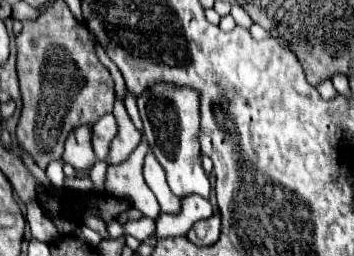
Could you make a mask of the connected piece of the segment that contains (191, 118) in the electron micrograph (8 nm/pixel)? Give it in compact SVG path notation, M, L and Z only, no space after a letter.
M154 85L142 97L138 97L140 117L144 121L144 135L152 147L154 157L166 171L168 185L178 199L188 195L200 195L204 199L210 197L210 181L200 165L200 143L198 143L198 93L190 87L168 87Z

